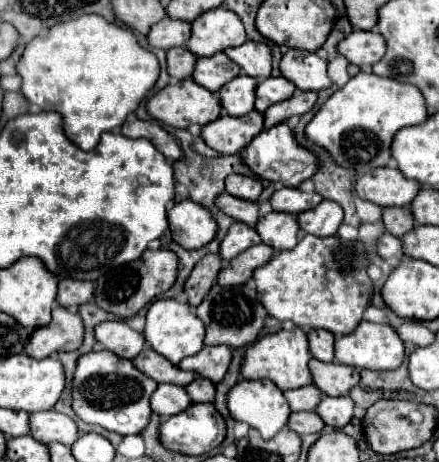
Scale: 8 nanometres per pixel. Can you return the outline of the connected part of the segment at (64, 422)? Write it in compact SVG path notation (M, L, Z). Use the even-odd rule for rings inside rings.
M41 411L37 415L29 415L29 427L31 435L45 445L53 441L63 445L73 445L79 437L73 419L55 411Z

